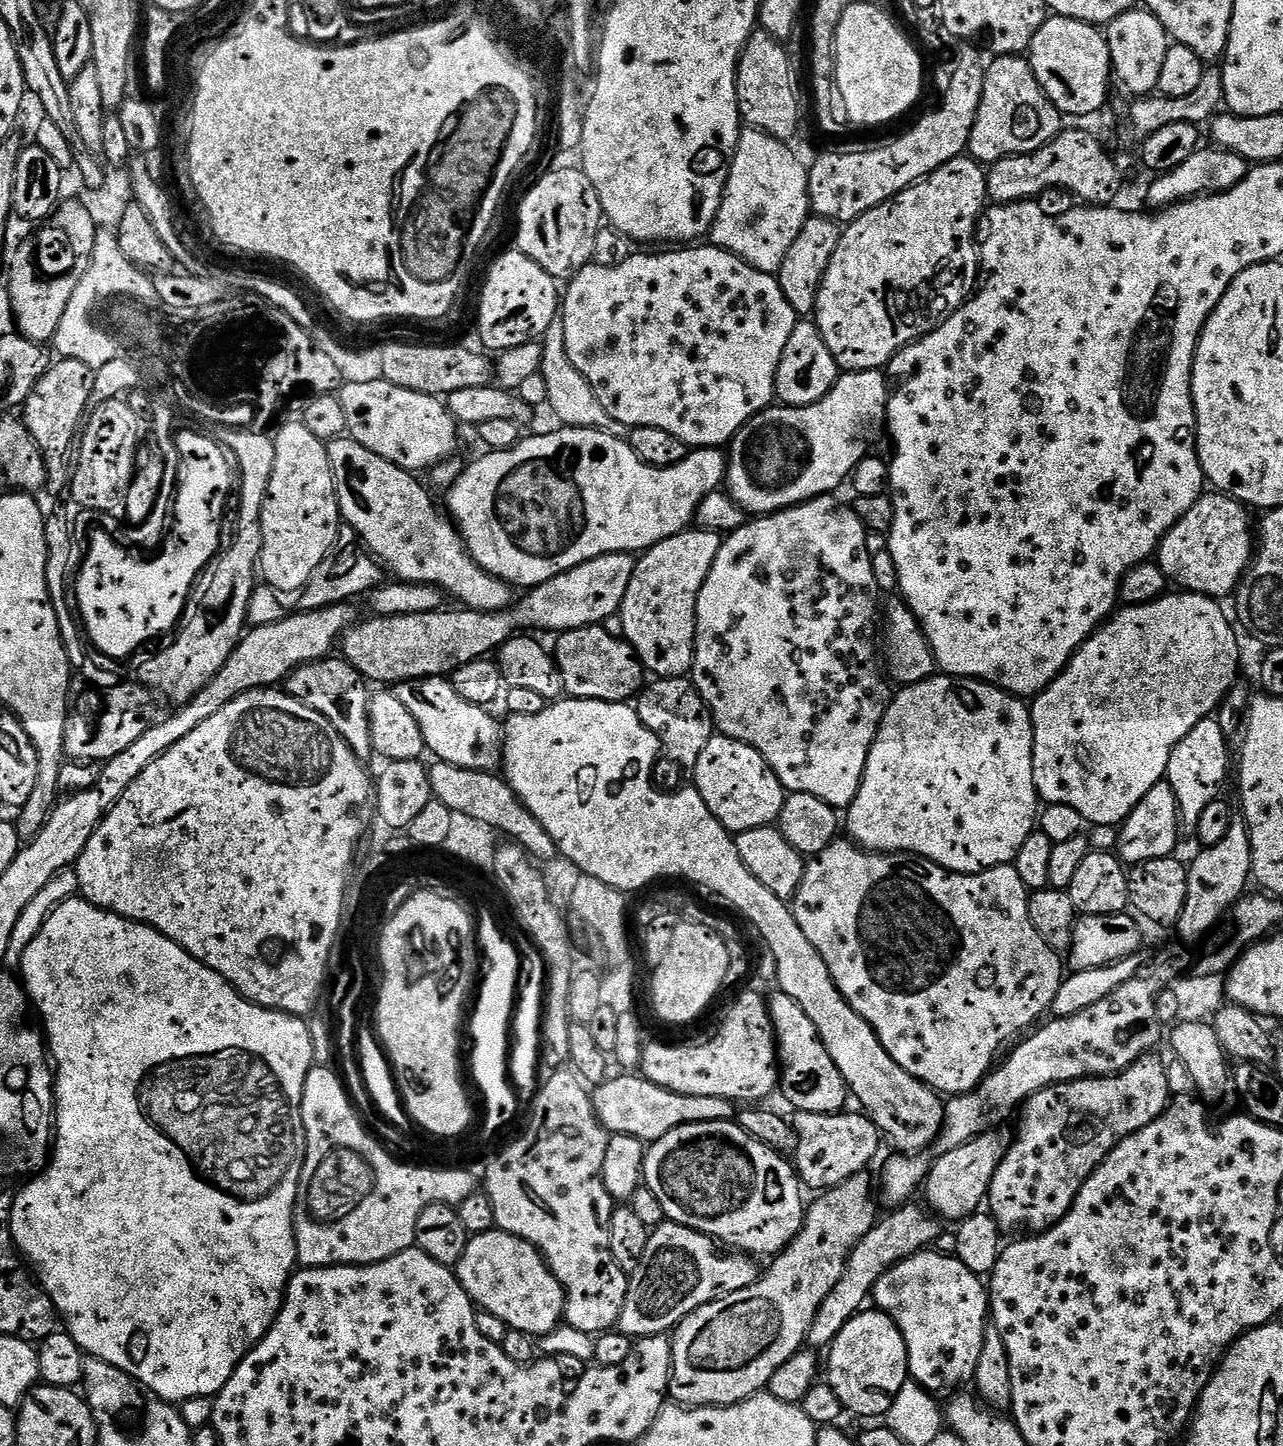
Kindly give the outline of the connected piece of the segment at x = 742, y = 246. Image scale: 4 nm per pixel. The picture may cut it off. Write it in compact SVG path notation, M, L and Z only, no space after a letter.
M745 127L741 131L740 141L732 159L720 209L712 224L711 243L717 248L725 248L734 253L739 260L745 260L758 270L776 274L779 273L790 246L794 246L794 238L798 238L809 215L808 170L793 157L785 141L775 140L770 134L760 132L757 128Z

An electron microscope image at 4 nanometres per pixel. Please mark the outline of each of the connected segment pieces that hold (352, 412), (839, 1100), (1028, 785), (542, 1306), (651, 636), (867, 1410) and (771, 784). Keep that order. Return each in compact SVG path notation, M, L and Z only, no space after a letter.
M385 379L367 383L345 383L338 395L346 414L346 433L350 439L366 446L366 450L374 450L378 458L394 462L394 466L420 474L423 468L430 470L455 453L452 451L456 448L458 425L450 414L447 403L439 396L418 394L418 390L406 390L406 386L394 386L394 382Z
M779 990L773 991L773 996L767 997L768 1012L772 1015L772 1025L776 1027L776 1046L778 1049L778 1064L782 1069L779 1087L784 1088L784 1096L793 1104L793 1109L801 1112L813 1112L814 1114L830 1114L831 1112L843 1112L847 1100L850 1100L848 1091L848 1083L842 1078L842 1074L838 1070L838 1066L834 1064L826 1046L822 1042L822 1038L818 1034L818 1030L814 1026L814 1022L810 1022L810 1017L806 1014L806 1010L802 1010L802 1006L798 1006L798 1002L794 1002L794 998L790 998L790 994Z
M933 674L929 680L903 685L899 691L888 703L888 709L866 758L866 770L860 789L852 805L846 809L847 835L869 852L922 856L925 860L933 860L948 872L984 872L987 868L1012 864L1018 850L1022 850L1022 842L1030 838L1038 824L1038 797L1034 786L1034 730L1029 705L1021 697L1004 692L994 684L987 684L985 680L947 674Z
M491 1231L484 1232L481 1236L473 1235L469 1239L460 1263L455 1265L456 1277L477 1309L502 1318L502 1322L509 1328L522 1330L533 1338L549 1336L564 1320L564 1287L558 1282L556 1275L548 1269L548 1262L536 1245L508 1232Z
M685 530L677 534L677 536L666 538L643 553L643 555L637 559L634 578L630 578L630 586L626 590L626 598L620 603L619 614L622 618L622 624L625 627L623 639L627 640L628 643L632 645L632 649L636 651L636 656L644 663L645 669L656 678L663 678L665 676L687 677L692 670L692 659L696 653L696 603L698 602L698 594L702 590L702 586L706 582L706 578L714 566L714 558L718 558L718 550L722 543L721 533L707 530L692 531L693 530Z
M876 1308L852 1316L829 1345L826 1360L826 1382L838 1396L841 1407L862 1417L885 1417L892 1398L909 1381L909 1354L897 1324Z
M723 734L713 735L698 758L694 775L694 787L698 794L702 794L702 802L706 802L710 814L714 814L714 818L718 818L729 832L739 834L767 828L779 821L786 793L766 758L762 758L754 746Z

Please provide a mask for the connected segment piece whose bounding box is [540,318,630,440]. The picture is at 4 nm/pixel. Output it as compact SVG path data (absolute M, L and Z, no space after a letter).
M558 318L550 322L550 326L544 331L542 337L542 366L540 367L542 378L546 382L546 394L548 395L547 407L552 408L554 415L560 419L561 425L570 428L593 428L602 430L606 434L614 434L614 438L627 440L629 429L622 422L610 418L598 402L598 394L590 390L590 382L578 374L574 362L570 362L570 354L566 354L566 330L563 319Z

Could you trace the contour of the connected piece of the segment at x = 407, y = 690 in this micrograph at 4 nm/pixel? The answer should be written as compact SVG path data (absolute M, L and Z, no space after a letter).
M427 676L421 680L401 680L394 688L396 696L406 705L406 710L414 714L418 727L422 730L425 749L436 755L442 764L462 766L466 770L496 772L504 759L504 730L501 721L491 716L489 709L482 704L466 702L458 690L454 690L451 679L442 676Z

